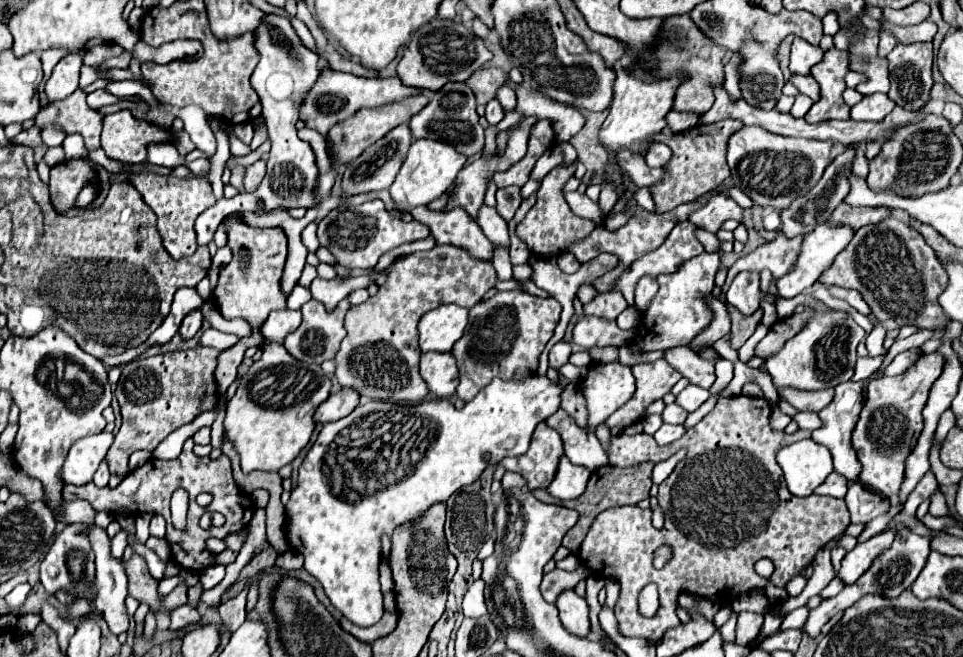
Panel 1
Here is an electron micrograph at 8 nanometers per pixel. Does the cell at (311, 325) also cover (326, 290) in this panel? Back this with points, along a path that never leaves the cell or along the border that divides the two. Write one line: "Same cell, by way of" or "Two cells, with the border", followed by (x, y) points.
Two cells, with the border (313, 298), (324, 303), (326, 309), (332, 310), (336, 308), (336, 305), (338, 305), (338, 303), (342, 299), (344, 299), (344, 297), (350, 295)

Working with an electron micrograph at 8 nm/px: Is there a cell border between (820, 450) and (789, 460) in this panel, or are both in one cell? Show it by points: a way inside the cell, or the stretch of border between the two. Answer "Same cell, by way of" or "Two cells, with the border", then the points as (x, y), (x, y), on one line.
Same cell, by way of (807, 459)

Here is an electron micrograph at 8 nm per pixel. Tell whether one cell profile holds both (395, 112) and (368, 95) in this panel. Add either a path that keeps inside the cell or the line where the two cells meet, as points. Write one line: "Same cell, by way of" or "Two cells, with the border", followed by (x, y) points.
Two cells, with the border (326, 136), (334, 125), (353, 117), (360, 109), (397, 103), (402, 101), (403, 98), (427, 92)

